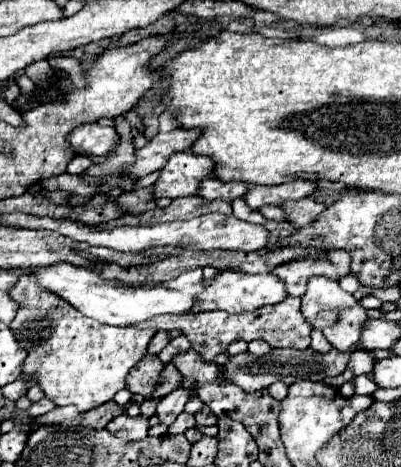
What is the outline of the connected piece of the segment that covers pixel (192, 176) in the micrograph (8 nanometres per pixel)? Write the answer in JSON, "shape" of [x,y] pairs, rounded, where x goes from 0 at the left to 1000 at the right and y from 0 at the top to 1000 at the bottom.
{"shape":[[[469,323],[434,328],[414,345],[414,353],[394,366],[399,379],[384,392],[379,426],[399,422],[459,422],[459,418],[489,418],[494,392],[524,375],[529,366],[529,340],[479,332]]]}

